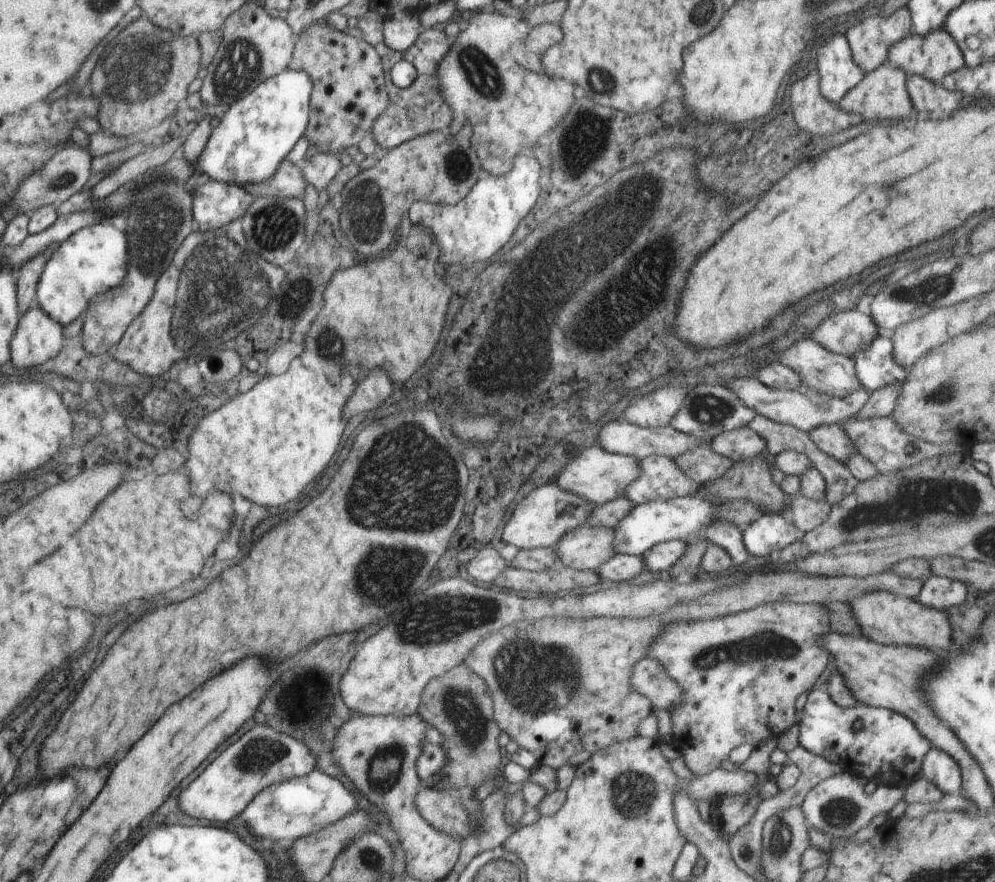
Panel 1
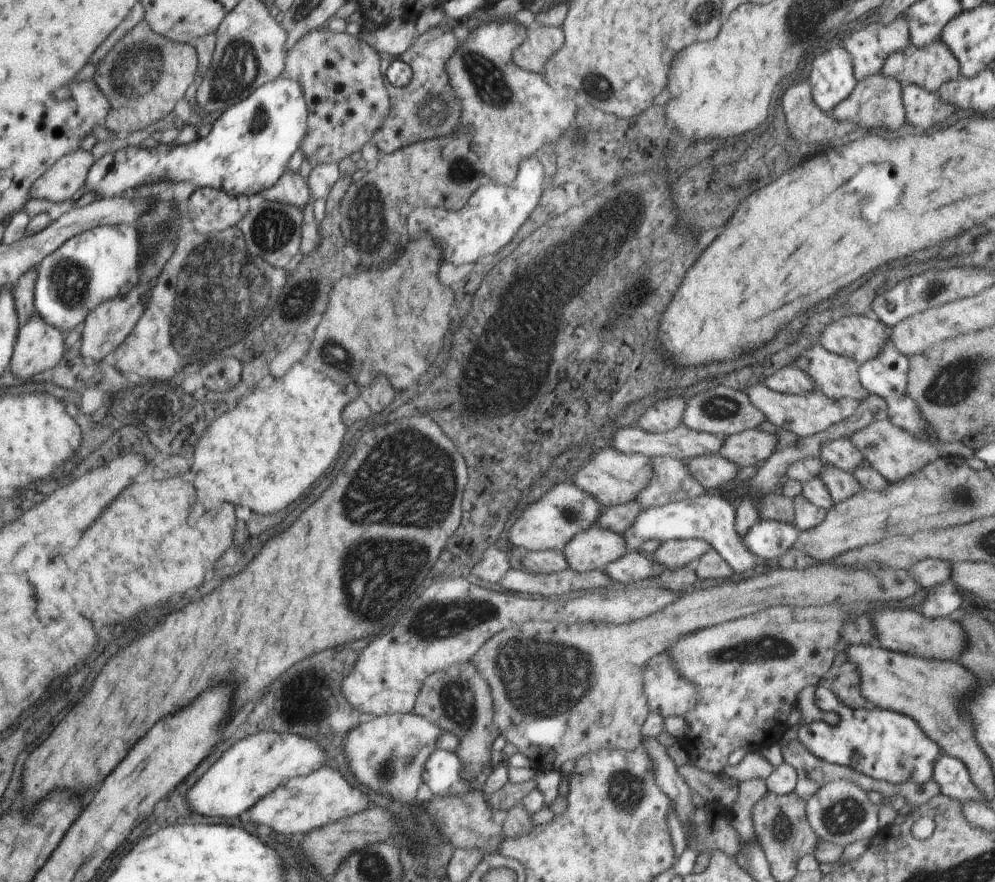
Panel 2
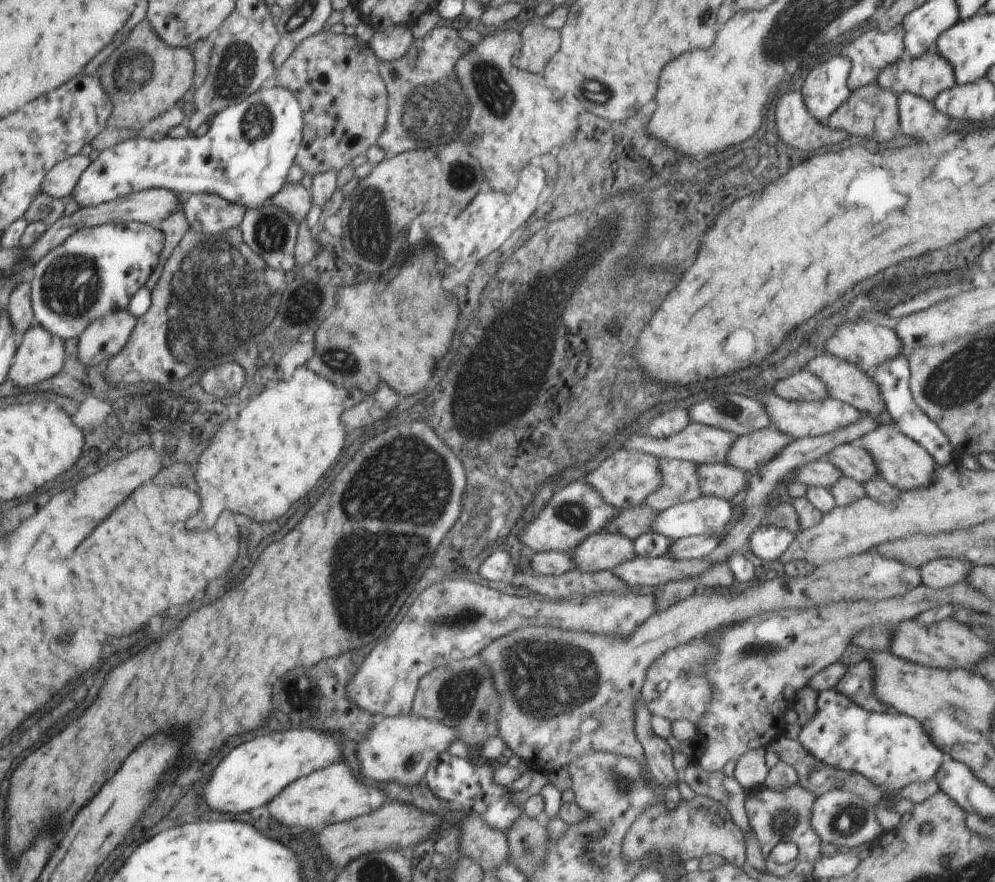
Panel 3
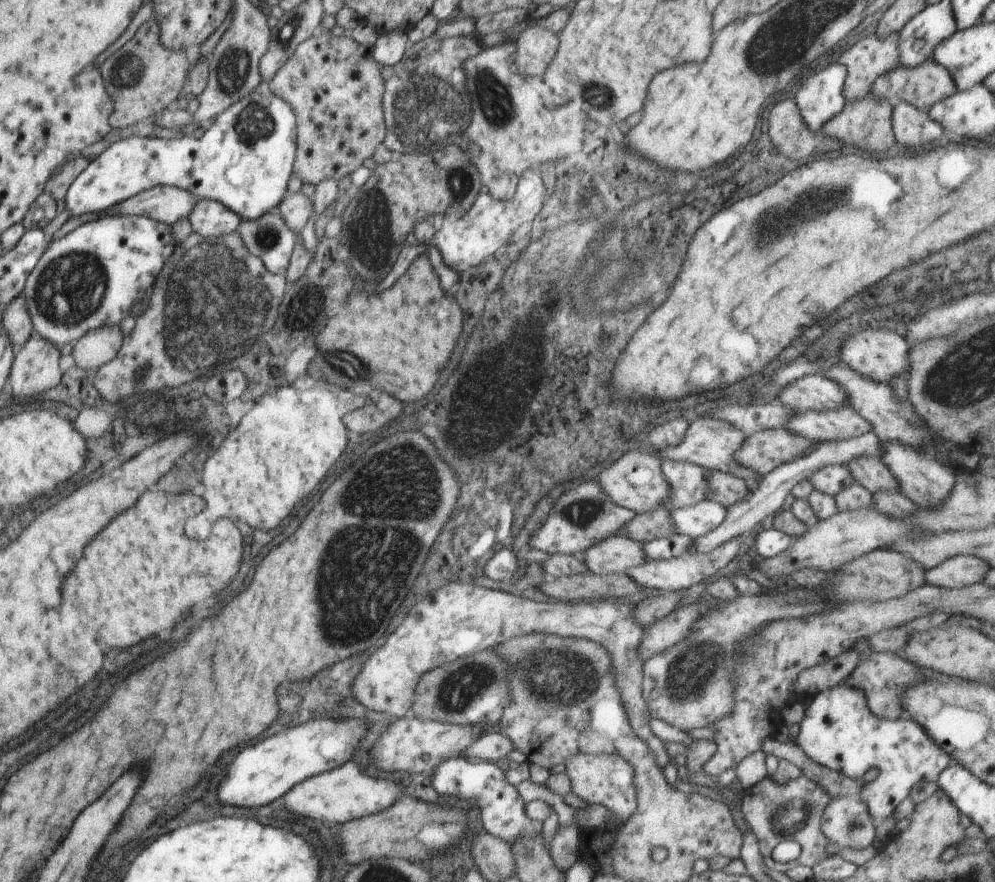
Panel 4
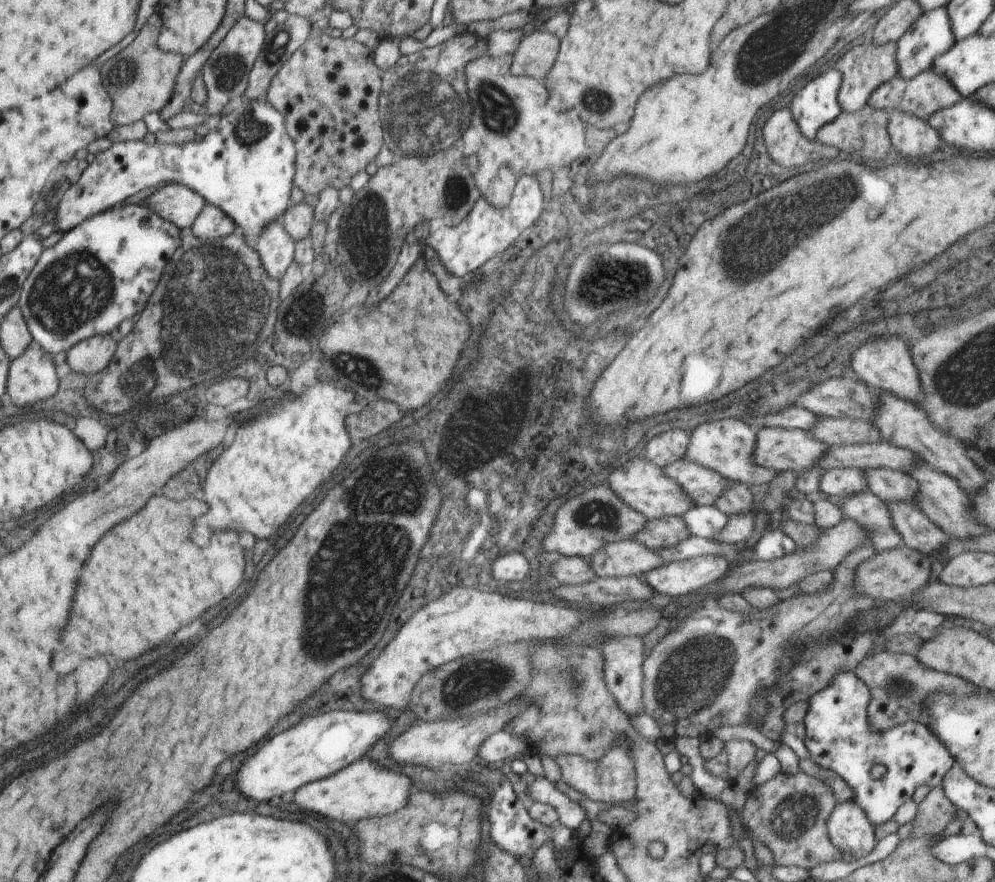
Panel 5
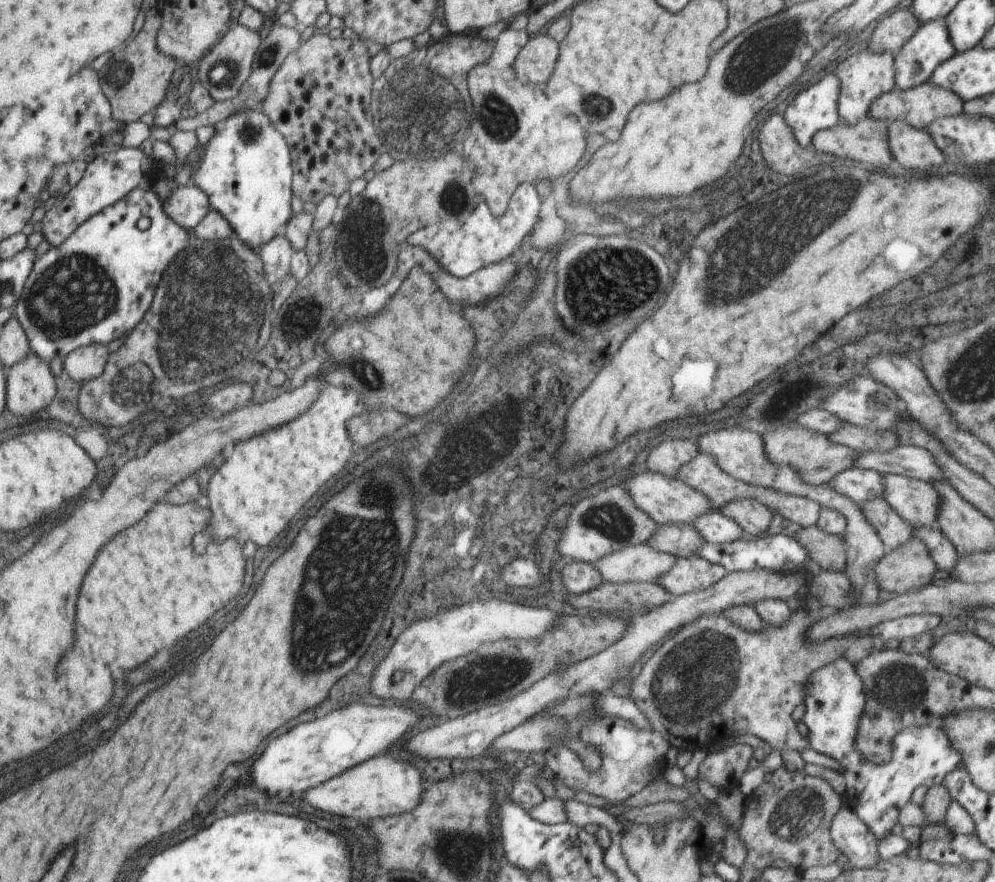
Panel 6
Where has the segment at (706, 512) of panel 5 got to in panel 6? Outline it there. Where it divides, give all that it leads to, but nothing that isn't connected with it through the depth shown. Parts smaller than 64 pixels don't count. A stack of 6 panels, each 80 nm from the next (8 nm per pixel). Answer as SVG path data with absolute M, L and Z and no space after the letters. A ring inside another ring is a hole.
M716 510L699 516L692 526L702 535L705 541L712 542L712 544L736 542L736 540L741 540L743 535L746 535L739 524Z

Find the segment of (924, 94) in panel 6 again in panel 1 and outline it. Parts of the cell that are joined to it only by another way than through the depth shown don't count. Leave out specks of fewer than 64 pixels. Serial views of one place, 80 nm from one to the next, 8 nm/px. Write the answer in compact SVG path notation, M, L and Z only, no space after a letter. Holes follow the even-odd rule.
M944 28L935 29L925 37L912 32L910 36L894 43L889 48L887 62L894 68L903 70L907 77L918 75L931 83L938 84L942 84L947 74L952 74L965 66L961 48Z

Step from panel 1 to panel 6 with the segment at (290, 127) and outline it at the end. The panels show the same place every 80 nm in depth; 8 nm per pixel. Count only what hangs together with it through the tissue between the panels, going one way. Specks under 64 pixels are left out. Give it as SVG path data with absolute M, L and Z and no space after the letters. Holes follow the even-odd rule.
M258 107L249 111L238 111L228 117L220 126L216 126L213 138L203 147L205 149L199 158L202 162L197 172L194 166L199 163L196 159L192 166L190 184L201 188L207 195L212 210L220 213L223 219L231 226L236 235L247 247L262 248L274 237L282 235L286 223L292 217L290 203L293 192L293 168L291 165L290 146L282 133L277 131L271 120ZM121 146L115 152L107 152L98 155L94 160L88 160L83 177L71 188L65 196L61 196L51 209L45 212L42 219L42 239L49 242L52 247L60 247L62 243L85 220L100 212L103 208L113 205L124 198L133 188L143 185L151 172L151 169L159 169L162 163L158 163L151 156L147 158L142 150ZM142 172L146 172L143 174ZM143 176L143 177L142 177Z

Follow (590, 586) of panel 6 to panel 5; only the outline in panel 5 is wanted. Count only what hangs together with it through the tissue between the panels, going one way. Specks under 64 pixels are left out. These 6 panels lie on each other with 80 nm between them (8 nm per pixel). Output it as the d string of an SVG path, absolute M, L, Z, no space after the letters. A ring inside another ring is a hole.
M558 556L551 571L562 586L589 583L598 578L591 562L586 562L581 557Z

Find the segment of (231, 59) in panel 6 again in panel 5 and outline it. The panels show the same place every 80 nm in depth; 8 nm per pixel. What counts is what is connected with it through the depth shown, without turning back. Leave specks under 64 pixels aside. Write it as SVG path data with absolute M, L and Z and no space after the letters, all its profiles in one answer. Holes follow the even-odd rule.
M246 16L238 19L238 22L228 31L222 42L212 51L210 58L205 62L201 74L207 88L207 99L205 100L204 114L222 114L234 103L240 100L247 84L249 83L249 72L252 70L258 55L262 54L267 46L264 32L264 23L254 22Z

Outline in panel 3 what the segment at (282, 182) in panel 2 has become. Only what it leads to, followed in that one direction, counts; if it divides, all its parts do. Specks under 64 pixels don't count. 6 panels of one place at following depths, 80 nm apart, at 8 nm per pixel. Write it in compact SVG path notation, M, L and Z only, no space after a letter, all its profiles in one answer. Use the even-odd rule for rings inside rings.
M286 182L283 189L271 200L274 205L291 215L298 224L306 219L313 205L310 191L300 182L296 184Z

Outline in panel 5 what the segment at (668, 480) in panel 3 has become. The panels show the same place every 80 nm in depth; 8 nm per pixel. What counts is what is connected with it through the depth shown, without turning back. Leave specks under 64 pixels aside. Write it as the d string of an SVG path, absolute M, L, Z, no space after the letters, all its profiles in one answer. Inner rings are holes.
M688 459L677 460L662 470L698 505L716 506L716 500L732 482L719 472Z

